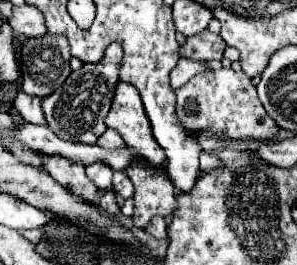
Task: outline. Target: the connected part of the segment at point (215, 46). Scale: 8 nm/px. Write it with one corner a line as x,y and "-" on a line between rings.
204,29
202,33
186,37
186,43
180,47
178,53
180,53
180,57
204,63
204,61
212,61
212,59
222,59
224,49
226,49
226,43
222,41
222,37

